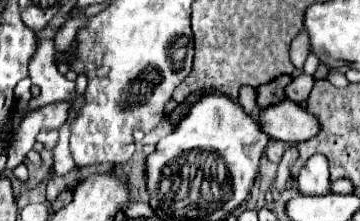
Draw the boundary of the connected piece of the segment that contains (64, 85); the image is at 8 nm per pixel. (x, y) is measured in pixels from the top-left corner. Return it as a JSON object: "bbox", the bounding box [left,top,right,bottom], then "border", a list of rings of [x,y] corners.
{"bbox":[30,40,76,108],"border":[[[40,40],[36,44],[36,52],[30,60],[32,84],[40,86],[40,94],[30,100],[32,108],[42,108],[46,104],[62,102],[74,94],[76,84],[66,80],[66,76],[62,76],[58,72],[54,58],[56,58],[54,40]]]}

